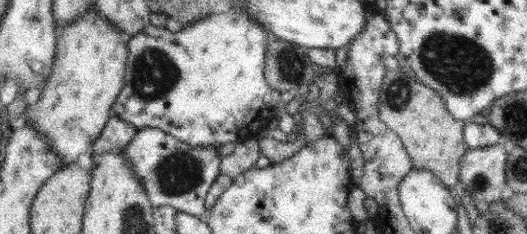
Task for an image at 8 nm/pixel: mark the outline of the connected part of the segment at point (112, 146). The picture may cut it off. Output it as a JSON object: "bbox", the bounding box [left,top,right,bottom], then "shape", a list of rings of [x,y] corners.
{"bbox":[92,113,136,155],"shape":[[[112,113],[106,127],[92,146],[92,155],[104,154],[105,152],[121,154],[122,150],[132,141],[136,132],[130,123],[118,119],[118,114]]]}

